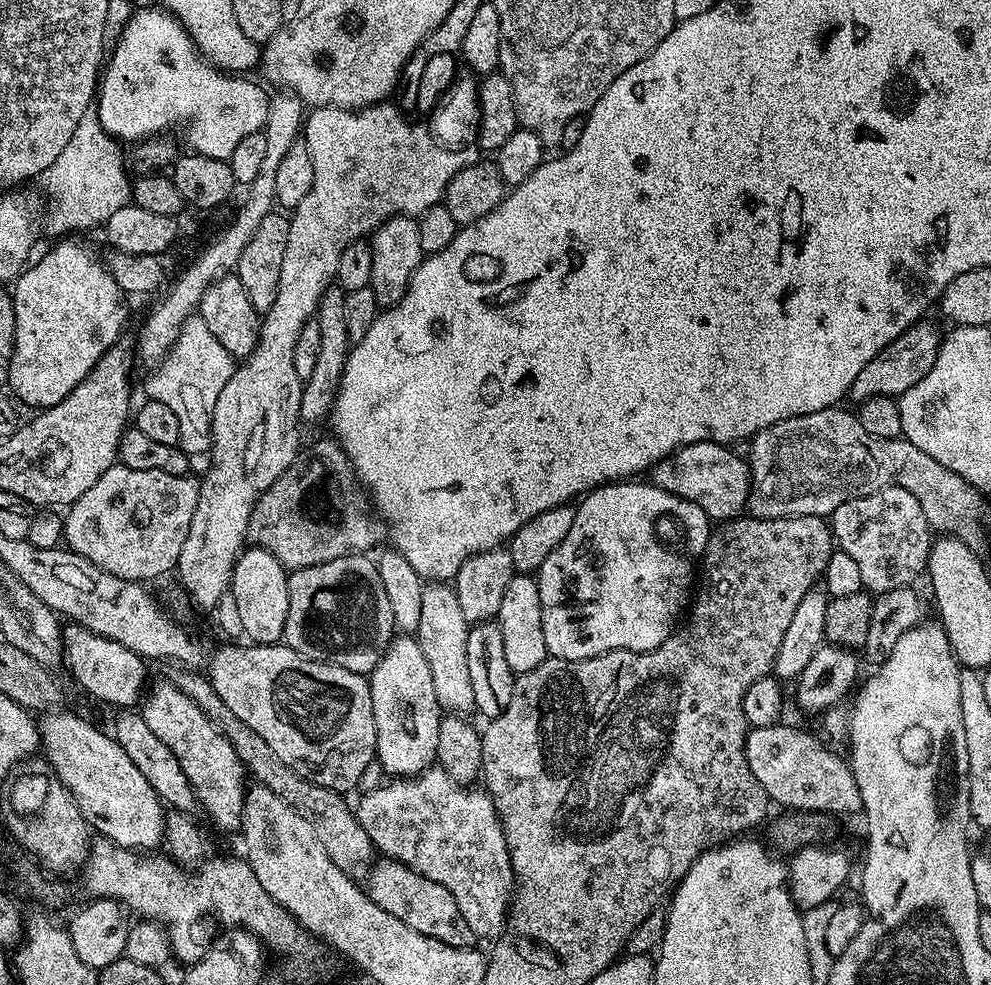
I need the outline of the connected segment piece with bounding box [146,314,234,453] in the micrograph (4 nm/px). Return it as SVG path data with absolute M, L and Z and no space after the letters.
M198 314L191 315L180 328L180 333L169 350L161 357L152 377L146 382L146 392L164 392L164 402L178 414L178 422L184 423L184 442L181 448L201 448L203 453L212 446L212 423L208 420L208 412L204 412L204 396L212 400L212 396L222 394L222 386L230 382L230 374L234 367L234 358L210 334L210 326Z

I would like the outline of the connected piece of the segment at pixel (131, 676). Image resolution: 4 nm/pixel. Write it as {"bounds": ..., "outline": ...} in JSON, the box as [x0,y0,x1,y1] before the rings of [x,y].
{"bounds":[63,622,149,710],"outline":[[[75,622],[69,623],[63,629],[63,634],[64,664],[72,671],[73,678],[94,699],[101,700],[104,704],[113,704],[113,709],[116,710],[131,709],[135,705],[132,703],[141,699],[146,688],[144,679],[148,676],[149,668],[144,657],[122,646],[122,642],[114,642],[110,638],[94,634],[90,629]]]}

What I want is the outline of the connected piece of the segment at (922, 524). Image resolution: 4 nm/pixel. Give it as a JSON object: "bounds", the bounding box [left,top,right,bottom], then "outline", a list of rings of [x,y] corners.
{"bounds":[830,488,934,594],"outline":[[[883,488],[874,494],[866,494],[850,502],[842,502],[842,506],[838,506],[838,510],[834,510],[831,514],[830,527],[839,551],[850,554],[850,558],[858,562],[858,571],[862,573],[864,588],[869,593],[879,594],[907,588],[915,585],[917,583],[915,580],[919,576],[925,575],[934,533],[926,522],[926,514],[922,514],[922,506],[918,506],[918,498],[914,498],[910,490]]]}

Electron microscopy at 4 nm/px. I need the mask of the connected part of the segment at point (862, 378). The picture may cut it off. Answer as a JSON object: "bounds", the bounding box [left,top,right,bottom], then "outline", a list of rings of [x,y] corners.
{"bounds":[851,320,942,402],"outline":[[[920,320],[912,324],[905,332],[898,334],[894,342],[890,342],[866,366],[858,378],[852,383],[851,399],[856,402],[871,398],[871,396],[889,396],[899,398],[910,386],[922,382],[926,374],[930,374],[930,366],[934,366],[934,358],[938,358],[938,350],[942,339],[941,333],[936,333],[934,326],[927,320]]]}

